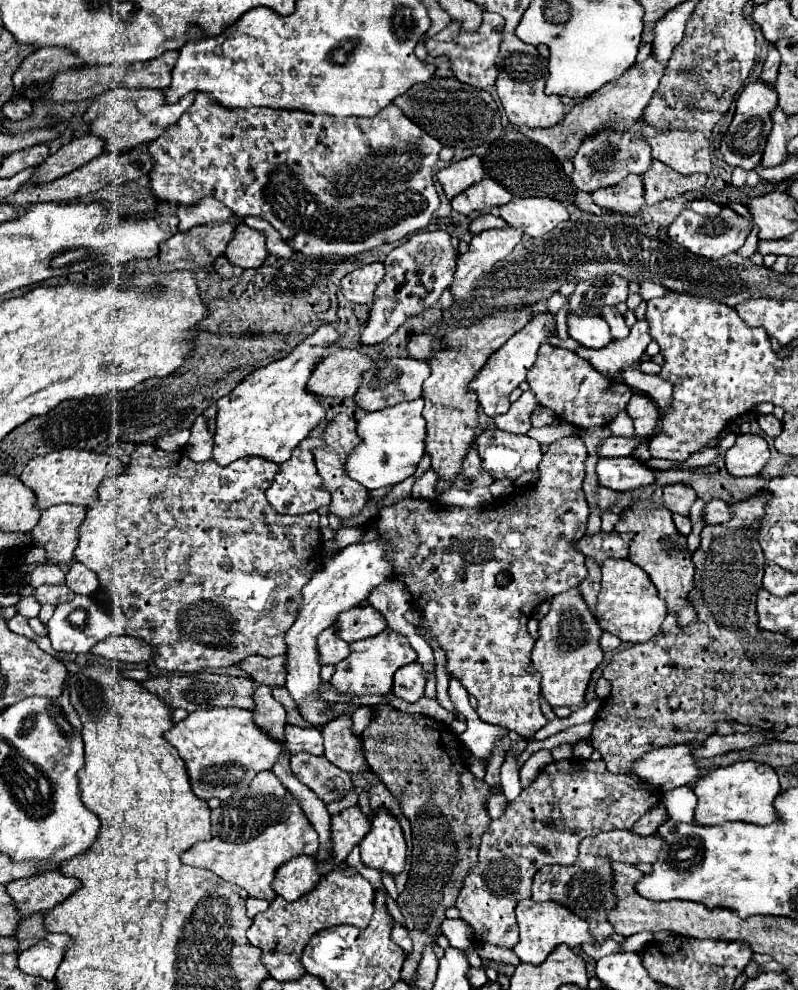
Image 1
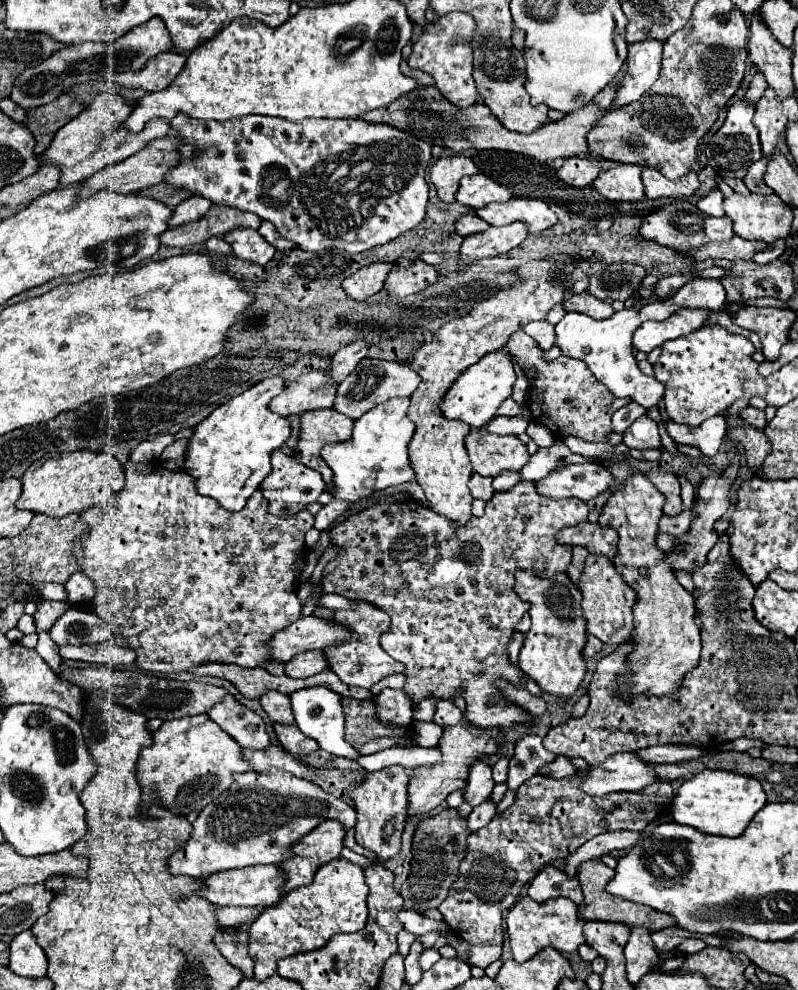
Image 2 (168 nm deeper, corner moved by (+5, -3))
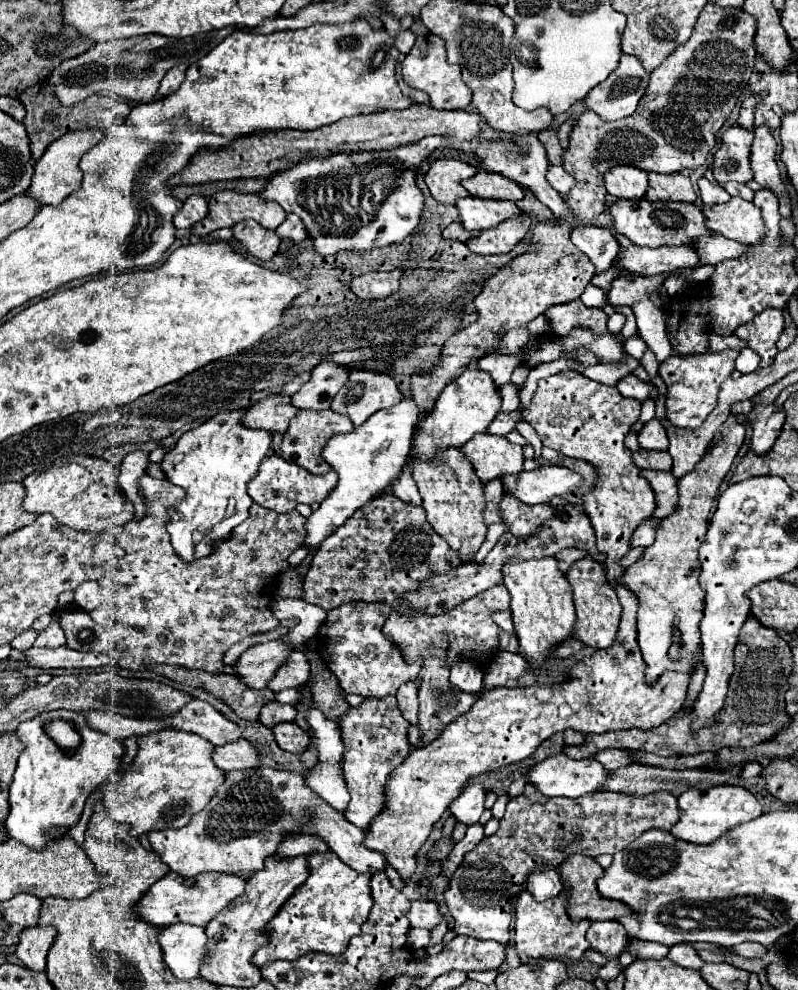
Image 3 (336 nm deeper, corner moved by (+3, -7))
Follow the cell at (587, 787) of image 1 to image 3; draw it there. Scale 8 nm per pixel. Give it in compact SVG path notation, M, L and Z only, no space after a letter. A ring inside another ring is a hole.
M527 785L525 791L507 803L505 817L499 821L499 829L495 835L485 837L473 851L469 851L463 863L457 867L455 875L449 881L449 889L443 893L445 903L449 907L451 917L455 919L455 931L459 935L471 935L475 939L493 939L497 943L509 943L509 925L513 919L513 903L517 895L523 891L529 873L543 867L559 867L565 857L573 853L581 853L587 857L597 857L601 853L617 853L631 841L635 841L641 833L649 829L665 829L679 821L677 799L667 793L651 793L645 797L629 797L623 793L589 793L585 797L567 799L567 797L545 797L533 785Z

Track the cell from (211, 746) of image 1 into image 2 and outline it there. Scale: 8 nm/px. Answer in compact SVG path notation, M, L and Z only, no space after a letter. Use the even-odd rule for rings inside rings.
M203 713L165 721L153 731L153 745L141 749L137 779L143 787L145 805L159 799L173 813L189 815L191 811L201 811L229 789L235 783L237 773L251 769L253 765L243 757L241 745Z

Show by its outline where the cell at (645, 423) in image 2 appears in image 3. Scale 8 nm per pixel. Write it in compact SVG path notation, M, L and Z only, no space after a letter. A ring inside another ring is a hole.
M651 419L645 423L645 427L639 431L639 445L641 449L657 449L657 451L667 451L667 433L659 419Z

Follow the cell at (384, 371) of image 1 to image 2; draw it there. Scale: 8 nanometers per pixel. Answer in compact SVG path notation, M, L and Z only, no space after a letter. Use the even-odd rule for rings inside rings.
M363 359L351 375L347 375L339 389L335 399L335 409L351 419L359 419L363 413L373 409L379 403L385 403L393 397L411 397L417 389L421 377L415 373L411 365L399 363L399 361L383 361L383 359Z

